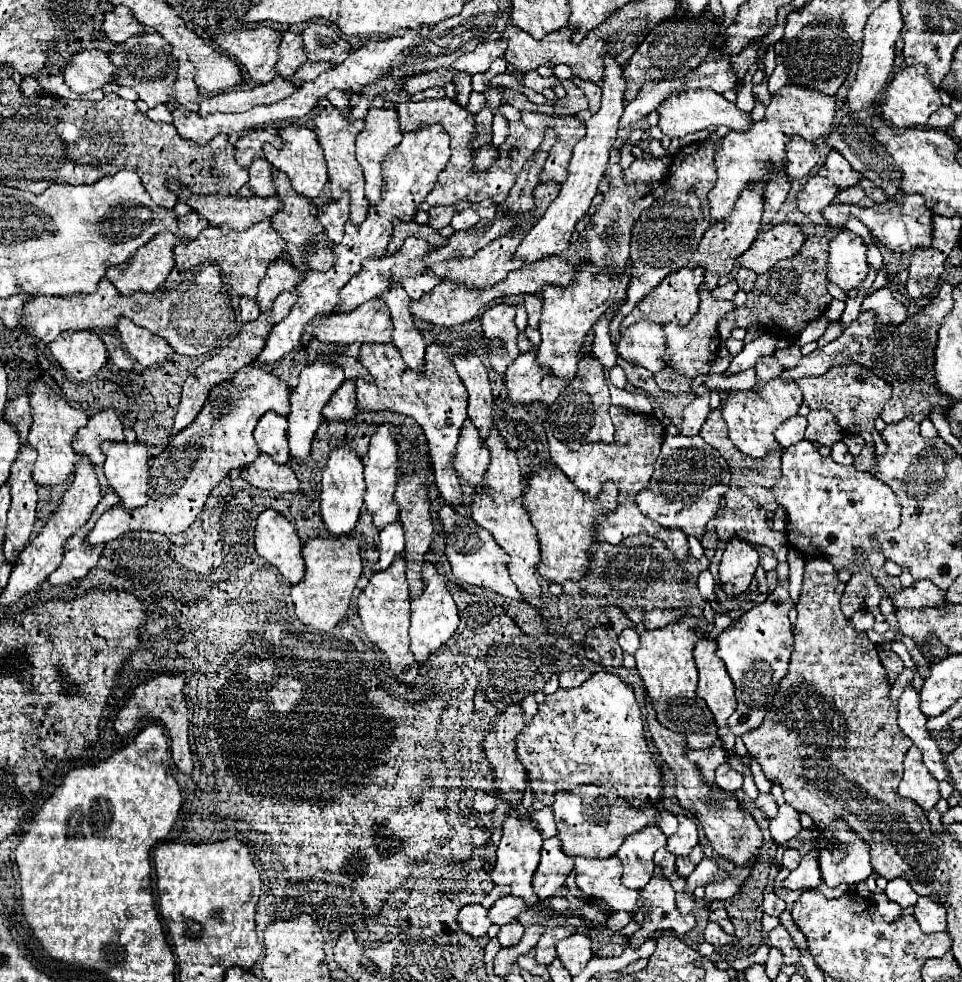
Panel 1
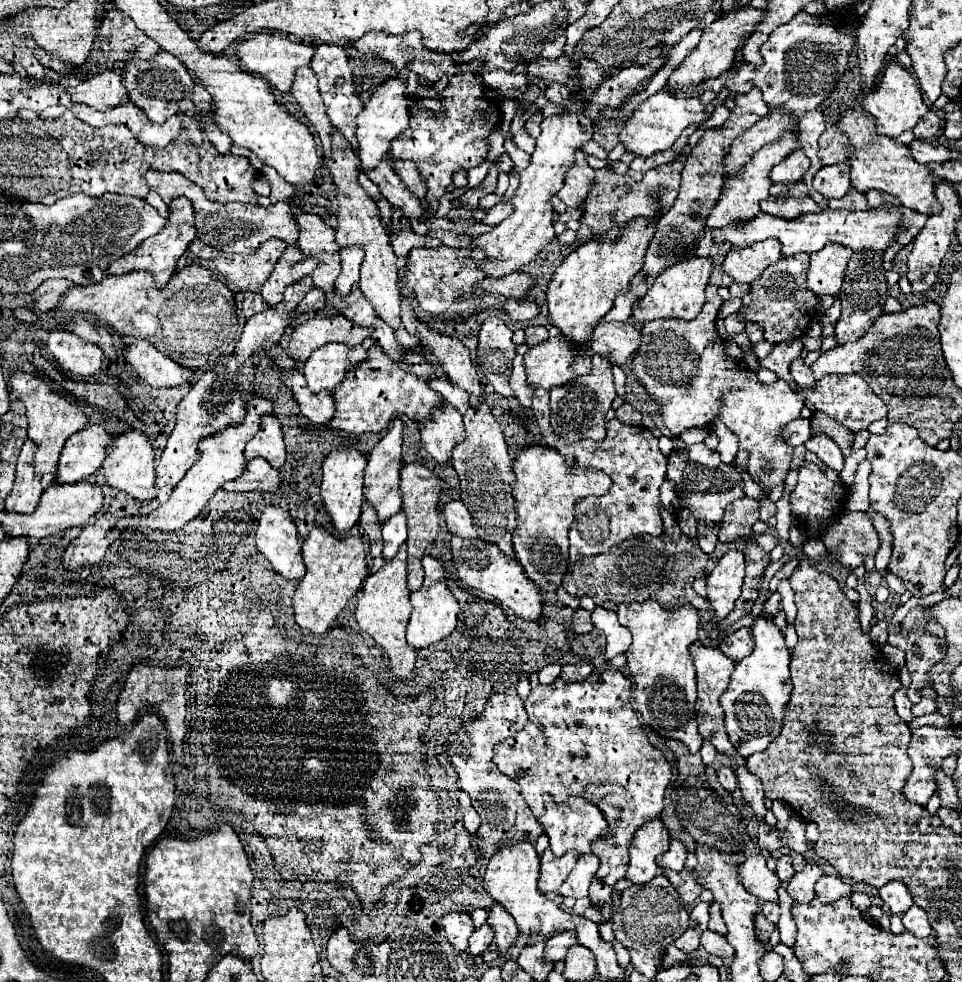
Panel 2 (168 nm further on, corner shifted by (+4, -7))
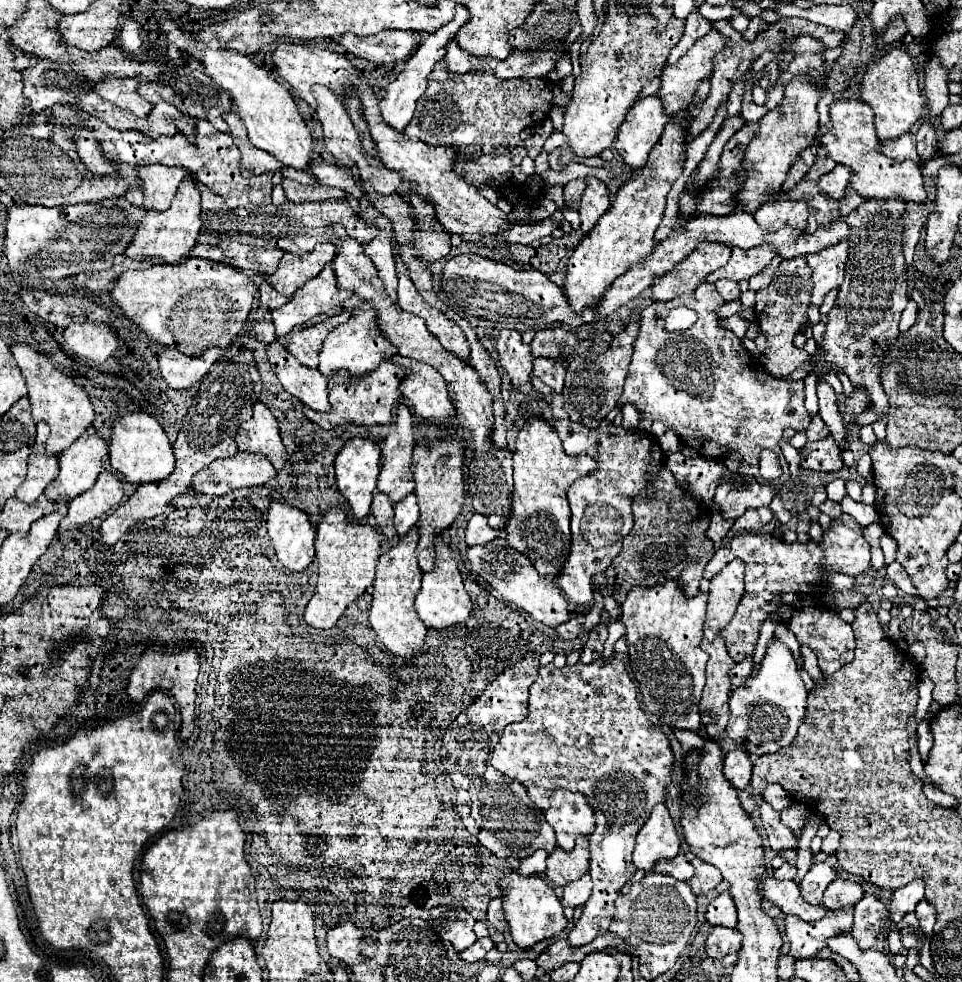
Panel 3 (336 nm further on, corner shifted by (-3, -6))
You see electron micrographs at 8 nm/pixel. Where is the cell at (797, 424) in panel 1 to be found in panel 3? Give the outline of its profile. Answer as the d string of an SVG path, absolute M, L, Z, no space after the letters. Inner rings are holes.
M819 414L813 416L813 420L811 420L809 428L807 428L807 438L813 442L813 440L823 440L827 434L829 434L829 430L827 430L825 422L821 420L821 416Z

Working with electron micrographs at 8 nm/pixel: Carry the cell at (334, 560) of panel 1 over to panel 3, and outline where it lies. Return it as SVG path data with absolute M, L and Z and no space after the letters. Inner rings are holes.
M335 506L325 512L321 524L317 526L315 550L319 580L315 594L305 608L305 622L311 628L331 628L341 618L345 608L373 584L379 560L379 532L369 524L351 522L347 510Z

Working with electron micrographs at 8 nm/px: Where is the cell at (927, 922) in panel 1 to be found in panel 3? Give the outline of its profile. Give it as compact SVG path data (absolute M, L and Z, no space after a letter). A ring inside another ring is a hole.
M923 900L923 902L917 904L915 914L919 918L919 928L923 930L923 934L931 938L933 936L933 926L935 926L935 920L937 920L937 910L933 908L933 904Z

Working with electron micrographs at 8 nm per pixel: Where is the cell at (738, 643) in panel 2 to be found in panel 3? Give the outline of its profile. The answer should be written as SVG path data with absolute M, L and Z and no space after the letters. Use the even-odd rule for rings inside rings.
M751 658L735 664L735 668L733 668L731 674L729 674L729 676L731 676L731 692L733 692L735 688L739 688L739 684L745 684L745 680L747 680L749 674L751 674Z

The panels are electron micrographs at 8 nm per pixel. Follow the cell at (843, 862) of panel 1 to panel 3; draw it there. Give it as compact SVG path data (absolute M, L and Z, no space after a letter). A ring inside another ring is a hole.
M839 878L829 885L823 894L823 904L829 910L839 910L845 906L855 906L863 898L863 886L855 880Z

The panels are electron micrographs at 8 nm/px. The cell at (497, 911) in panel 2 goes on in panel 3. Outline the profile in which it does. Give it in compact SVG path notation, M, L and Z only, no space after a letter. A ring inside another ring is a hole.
M493 898L489 902L489 908L487 908L487 922L497 928L499 932L505 932L507 930L507 920L505 920L505 914L503 914L503 900L501 898Z

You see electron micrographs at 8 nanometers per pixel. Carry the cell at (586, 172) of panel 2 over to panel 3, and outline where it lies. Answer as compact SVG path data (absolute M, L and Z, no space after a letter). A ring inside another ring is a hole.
M585 178L585 182L587 182L587 188L581 198L579 216L581 216L581 230L587 234L595 226L599 216L603 216L609 210L611 200L609 200L607 186L601 180Z

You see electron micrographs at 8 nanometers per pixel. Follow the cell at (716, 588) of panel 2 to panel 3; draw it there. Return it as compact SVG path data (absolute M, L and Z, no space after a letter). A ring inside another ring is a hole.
M741 560L729 562L717 576L711 578L711 590L707 600L707 620L703 624L705 638L715 640L715 636L729 624L737 604L743 596L743 564Z

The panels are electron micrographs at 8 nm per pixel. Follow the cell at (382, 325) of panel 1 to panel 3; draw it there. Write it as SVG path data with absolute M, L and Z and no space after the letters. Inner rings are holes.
M333 316L333 318L327 318L315 326L309 326L309 328L303 328L299 332L293 332L291 338L289 338L289 344L287 344L287 350L305 366L309 368L317 368L315 366L315 356L321 352L321 344L323 340L327 338L327 334L331 330L335 330L341 322L345 322L347 316Z

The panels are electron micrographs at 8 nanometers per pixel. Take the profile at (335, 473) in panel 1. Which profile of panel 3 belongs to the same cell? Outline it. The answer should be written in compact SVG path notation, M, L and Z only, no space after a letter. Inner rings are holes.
M349 438L335 458L335 478L337 478L339 492L351 504L355 518L365 518L371 510L371 500L373 500L377 476L379 476L379 454L381 450L377 442L369 438Z

